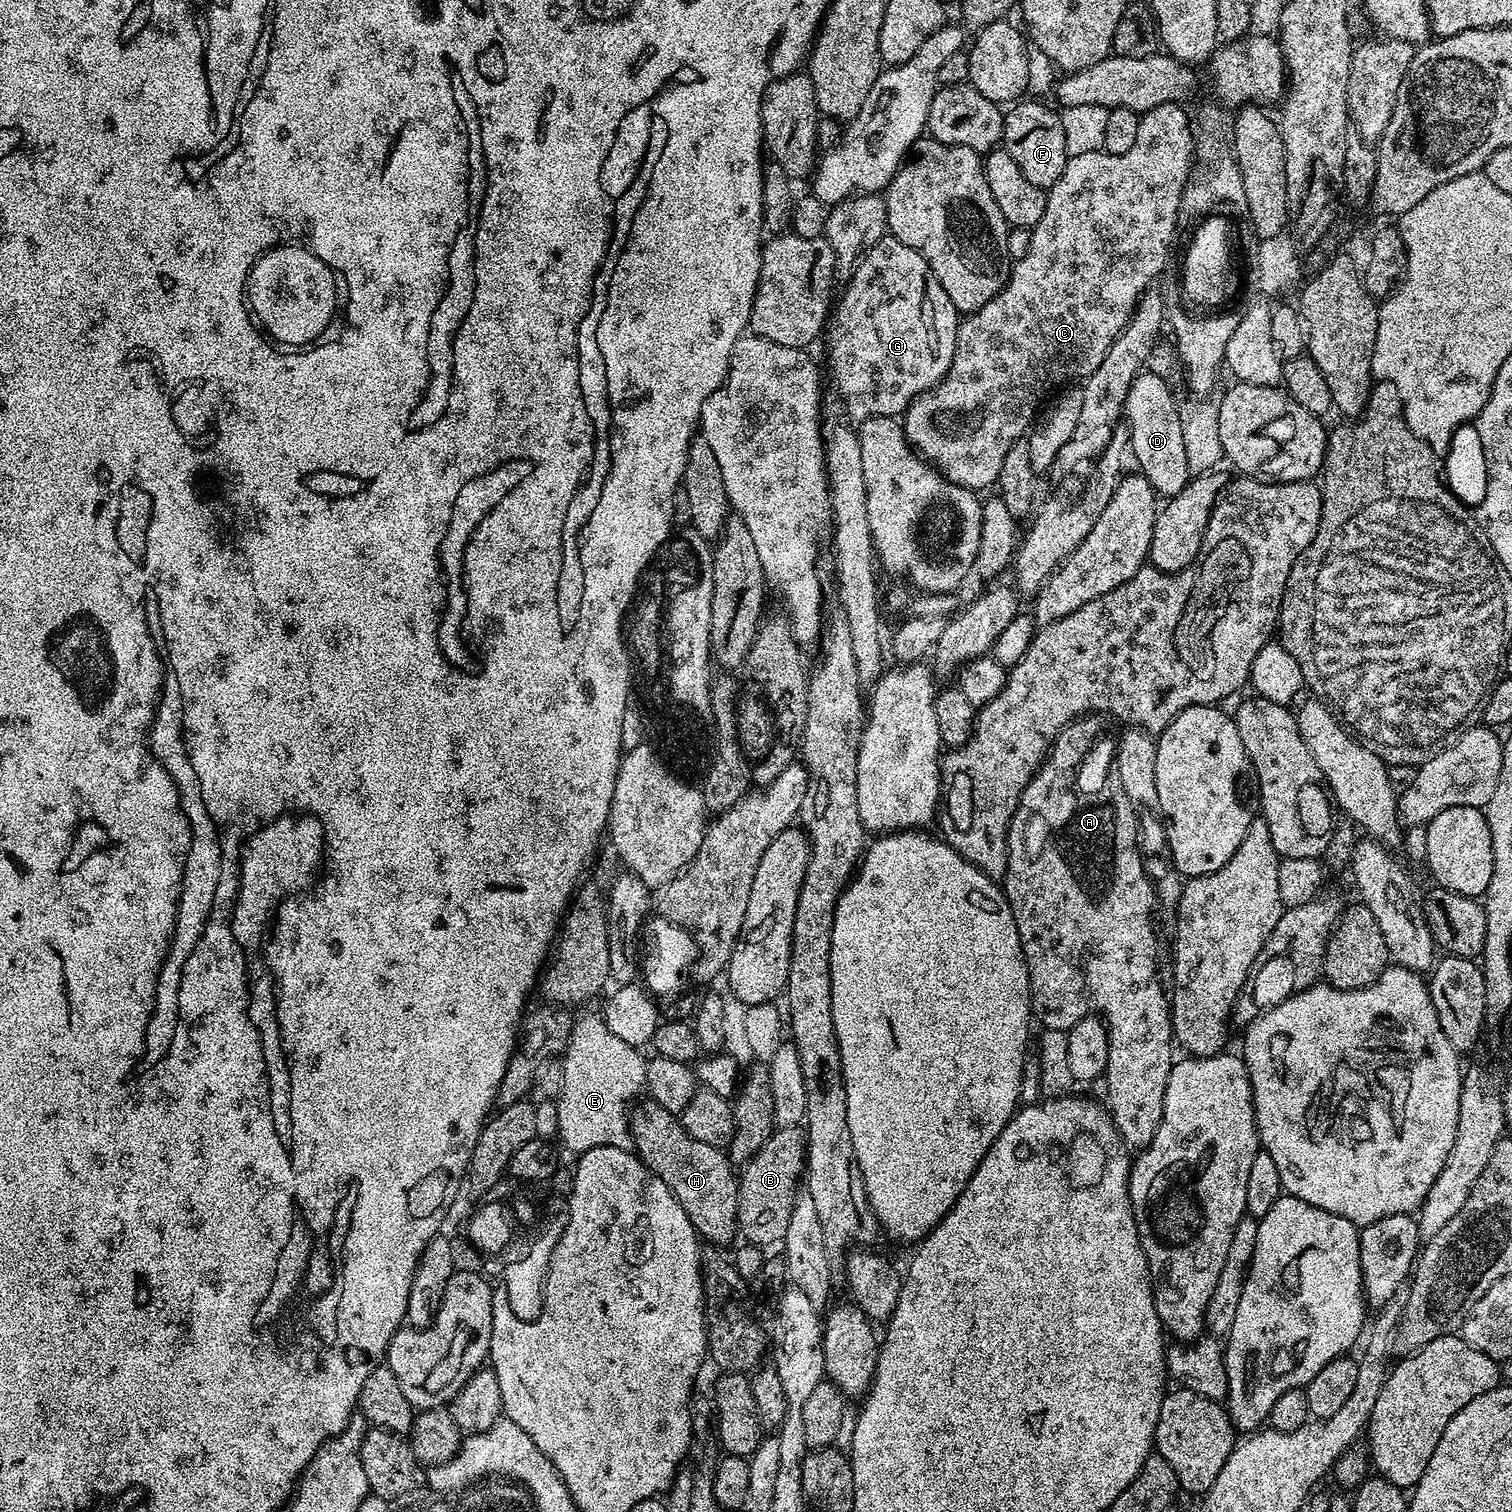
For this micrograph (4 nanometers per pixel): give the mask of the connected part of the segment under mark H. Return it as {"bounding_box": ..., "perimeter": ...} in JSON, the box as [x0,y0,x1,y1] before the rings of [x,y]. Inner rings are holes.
{"bounding_box":[628,1098,740,1246],"perimeter":[[[651,1098],[641,1099],[635,1107],[631,1109],[628,1124],[636,1155],[654,1175],[666,1182],[697,1233],[709,1245],[728,1246],[738,1236],[736,1215],[740,1189],[738,1172],[729,1159],[729,1153],[692,1138],[670,1110],[658,1106],[658,1102]]]}

